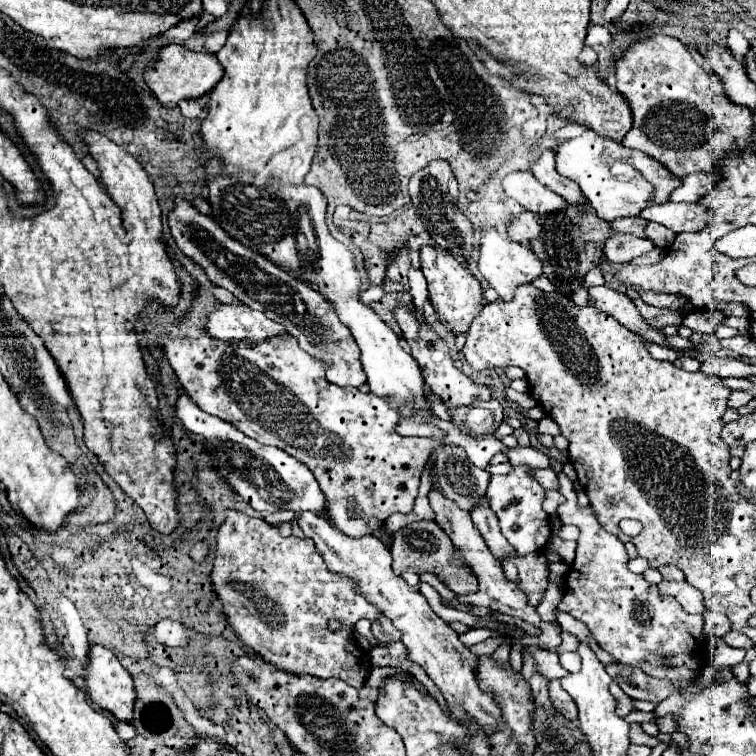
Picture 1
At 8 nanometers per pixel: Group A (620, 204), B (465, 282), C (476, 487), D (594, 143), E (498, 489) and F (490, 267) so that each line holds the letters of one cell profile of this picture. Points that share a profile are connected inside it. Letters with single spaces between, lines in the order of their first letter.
A D
B
C
E
F

